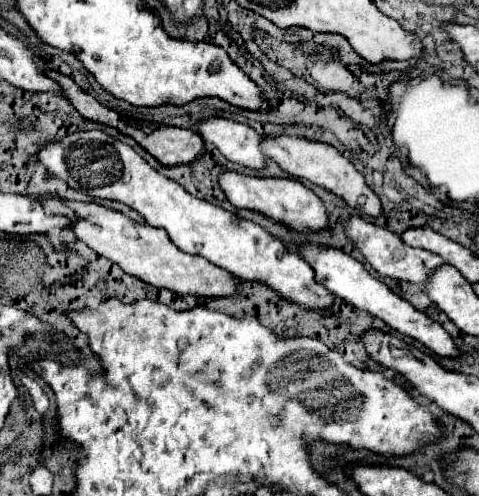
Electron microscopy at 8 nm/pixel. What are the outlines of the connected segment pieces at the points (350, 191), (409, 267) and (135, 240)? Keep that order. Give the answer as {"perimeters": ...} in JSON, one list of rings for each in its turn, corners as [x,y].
{"perimeters":[[[[280,135],[280,137],[262,139],[262,151],[272,161],[276,161],[286,173],[290,173],[292,177],[312,181],[314,185],[342,197],[350,207],[356,207],[356,209],[360,209],[362,213],[366,213],[370,217],[380,217],[382,215],[380,197],[366,185],[364,175],[358,173],[356,167],[332,145],[318,143],[318,141],[308,141],[308,139],[302,139],[302,137]]],[[[352,217],[350,221],[344,223],[344,227],[346,227],[348,237],[362,251],[362,255],[368,259],[368,263],[384,277],[392,277],[392,279],[398,279],[398,281],[408,281],[408,283],[422,285],[430,279],[430,273],[434,273],[438,267],[446,265],[446,261],[442,257],[438,257],[430,251],[424,251],[424,249],[414,249],[414,247],[406,245],[396,233],[392,233],[384,227],[372,225],[372,223],[364,221],[362,217]]],[[[42,197],[46,203],[46,211],[58,211],[74,219],[74,235],[78,241],[92,247],[100,257],[106,257],[120,265],[126,273],[136,275],[138,279],[154,285],[164,287],[180,295],[194,295],[194,297],[230,297],[236,295],[240,289],[240,279],[230,275],[226,269],[220,269],[206,261],[204,257],[194,257],[180,251],[168,233],[160,227],[150,227],[136,223],[122,215],[120,211],[106,209],[96,203],[80,203],[80,201],[64,201],[56,197]]]]}

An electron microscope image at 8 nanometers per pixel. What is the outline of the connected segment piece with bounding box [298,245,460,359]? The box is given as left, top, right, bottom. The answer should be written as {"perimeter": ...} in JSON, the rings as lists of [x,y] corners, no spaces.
{"perimeter":[[[304,245],[298,249],[298,255],[302,255],[316,271],[316,279],[336,297],[352,303],[356,309],[364,309],[368,313],[372,313],[374,317],[382,319],[388,327],[396,329],[402,335],[408,335],[420,343],[424,343],[428,349],[432,349],[438,357],[460,357],[458,345],[454,343],[454,339],[450,337],[450,333],[434,319],[430,319],[426,313],[418,311],[416,307],[412,307],[406,299],[402,299],[400,295],[396,295],[386,283],[382,283],[380,279],[372,277],[364,265],[360,261],[356,261],[354,257],[346,255],[340,249],[324,249],[318,245]]]}

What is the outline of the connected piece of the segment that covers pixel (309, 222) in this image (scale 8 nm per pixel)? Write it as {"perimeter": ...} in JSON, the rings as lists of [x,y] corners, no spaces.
{"perimeter":[[[226,171],[220,175],[220,187],[226,193],[226,199],[238,209],[250,209],[266,215],[274,223],[282,223],[292,231],[326,231],[330,229],[326,207],[322,205],[320,197],[306,189],[300,181],[292,179],[262,179],[262,177],[248,177],[240,173]]]}

